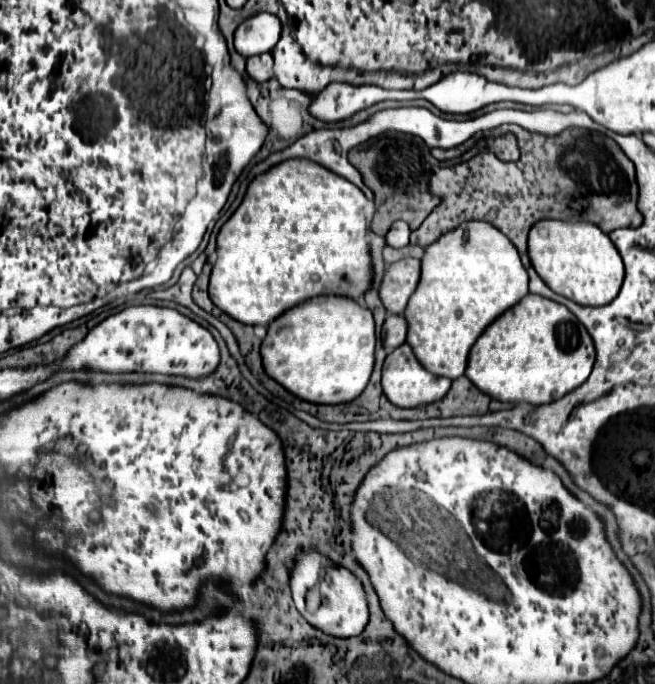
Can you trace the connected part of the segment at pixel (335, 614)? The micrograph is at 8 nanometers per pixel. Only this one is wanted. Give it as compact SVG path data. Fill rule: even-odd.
M301 552L297 556L297 562L291 570L291 592L297 610L301 616L317 630L323 630L329 636L335 638L351 638L359 636L367 624L367 600L361 582L345 568L333 568L329 564L329 558L317 556L317 552ZM311 588L319 588L321 604L315 612L307 610L307 592Z

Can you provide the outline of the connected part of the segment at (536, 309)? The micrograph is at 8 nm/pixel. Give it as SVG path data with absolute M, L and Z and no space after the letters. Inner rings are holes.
M527 294L521 302L497 316L495 322L489 324L489 328L477 338L469 352L465 376L469 376L469 380L473 380L477 388L481 388L481 392L501 402L549 404L581 386L589 378L593 362L595 348L585 326L565 306L537 294Z

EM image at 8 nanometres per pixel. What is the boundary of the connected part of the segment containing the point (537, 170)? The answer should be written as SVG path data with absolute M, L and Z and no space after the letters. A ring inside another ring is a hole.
M499 126L489 132L513 132L519 142L521 158L517 162L503 162L497 156L483 152L469 162L451 168L435 166L431 172L429 192L441 198L441 204L415 232L411 232L411 244L429 246L441 234L453 230L465 220L487 220L515 244L523 266L529 268L527 234L539 220L593 222L605 234L617 228L637 228L639 210L635 166L609 136L581 128L565 130L553 138L531 134L521 126Z

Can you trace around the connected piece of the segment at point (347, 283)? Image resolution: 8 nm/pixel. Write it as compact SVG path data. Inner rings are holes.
M291 158L291 160L271 166L265 174L259 174L257 178L253 178L241 206L233 212L233 216L219 230L217 262L215 262L215 266L211 270L211 278L209 278L209 298L213 300L213 304L217 304L217 308L221 308L231 318L235 318L243 324L253 324L253 326L255 324L267 326L271 320L281 316L285 310L293 308L295 304L299 304L307 298L319 296L319 294L337 294L337 296L347 296L347 298L357 300L371 286L371 256L369 256L369 246L367 246L367 222L365 222L365 212L363 212L365 202L367 202L367 198L355 184L351 184L349 180L337 176L335 172L329 172L325 166L311 162L307 158Z

